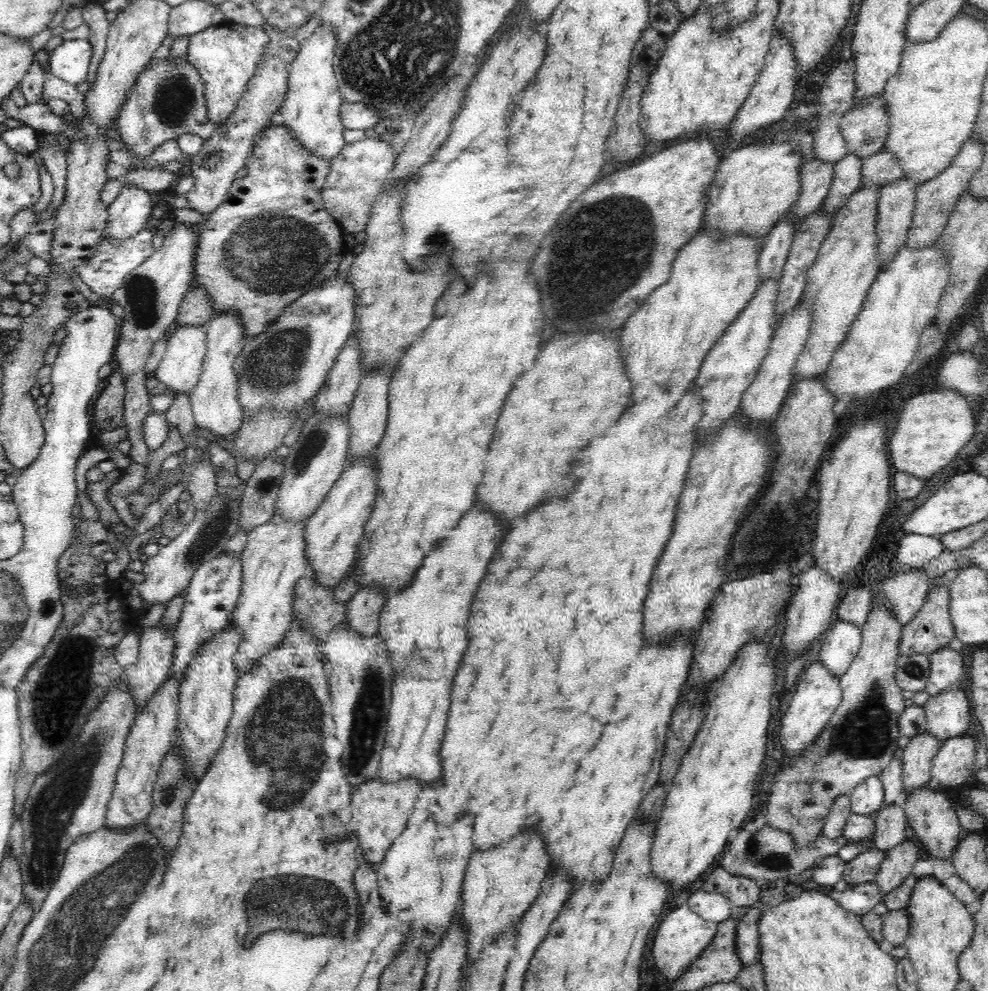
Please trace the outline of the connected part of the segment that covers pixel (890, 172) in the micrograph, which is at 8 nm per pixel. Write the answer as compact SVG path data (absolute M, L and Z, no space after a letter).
M882 147L862 168L862 188L872 188L876 184L879 189L888 186L890 181L896 181L896 166L898 163L891 154Z

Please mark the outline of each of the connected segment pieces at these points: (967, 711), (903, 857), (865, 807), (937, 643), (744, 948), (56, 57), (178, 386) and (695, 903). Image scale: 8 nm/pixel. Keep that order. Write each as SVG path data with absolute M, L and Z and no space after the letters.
M952 684L931 696L923 708L926 712L927 731L938 741L948 741L972 733L970 695L959 684Z
M904 839L900 844L887 851L878 871L875 883L880 887L883 898L892 889L895 889L906 875L912 873L912 868L920 858L918 843Z
M879 776L865 779L849 794L851 812L870 816L882 808L884 787Z
M932 586L922 608L908 624L903 625L900 656L930 655L938 652L940 648L948 648L948 643L956 637L954 625L949 616L949 586Z
M750 908L737 919L735 947L736 954L744 967L754 964L760 952L758 918L762 916L758 908Z
M90 39L63 40L49 54L49 67L60 80L78 86L88 78L93 46Z
M178 325L167 340L165 354L154 371L155 377L167 387L172 387L174 392L186 392L190 396L195 386L199 384L206 351L207 334L203 325Z
M698 889L687 900L687 905L705 920L720 924L733 916L729 900L720 893Z

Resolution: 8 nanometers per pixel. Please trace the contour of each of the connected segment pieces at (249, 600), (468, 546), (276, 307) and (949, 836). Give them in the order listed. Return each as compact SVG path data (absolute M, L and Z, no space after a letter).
M271 516L270 520L248 534L247 545L240 554L240 596L229 618L229 628L240 636L236 655L233 656L237 678L252 673L264 658L278 651L287 640L287 630L293 622L293 587L307 574L305 523L285 524L279 522L277 516Z
M476 500L472 510L464 514L464 522L456 526L456 534L448 542L440 542L440 550L432 550L412 582L408 594L392 598L386 602L380 614L380 636L392 669L392 705L389 708L385 732L384 748L381 751L377 780L380 784L398 784L402 780L420 780L428 784L430 780L440 778L440 762L436 762L436 750L440 750L440 738L444 738L444 722L448 720L448 694L452 692L452 678L456 676L456 666L468 648L466 624L470 618L470 608L480 580L486 574L492 550L496 550L496 522L488 514L476 510Z
M270 124L248 156L249 158L246 159L244 166L248 174L244 178L236 179L233 182L225 202L220 203L220 206L217 206L216 210L207 216L197 239L196 254L193 259L194 285L197 285L197 288L201 288L206 293L206 297L210 299L213 316L228 314L228 312L229 314L235 314L239 318L239 324L241 324L241 336L247 340L264 332L265 328L280 315L280 312L284 308L291 306L292 302L295 302L296 299L301 298L304 294L310 292L310 290L318 288L326 280L330 280L331 276L337 272L338 264L340 264L340 261L348 252L341 227L337 225L332 216L329 216L325 212L321 199L324 184L331 168L331 161L326 162L322 161L322 159L314 159L307 150L304 150L301 146L297 146L296 140L293 140L291 134L288 132L288 128L285 128L283 124Z
M924 784L917 791L914 789L908 796L905 796L900 805L918 842L926 849L928 858L942 858L951 862L951 854L958 844L963 826L958 820L950 798L942 791L934 791L932 785Z

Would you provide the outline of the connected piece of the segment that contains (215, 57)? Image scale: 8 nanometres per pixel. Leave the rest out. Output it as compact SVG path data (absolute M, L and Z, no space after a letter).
M227 21L224 26L208 28L189 38L188 62L196 69L197 76L203 82L205 114L216 128L226 124L227 118L238 108L244 92L258 72L258 66L270 52L268 46L272 36L264 29Z

